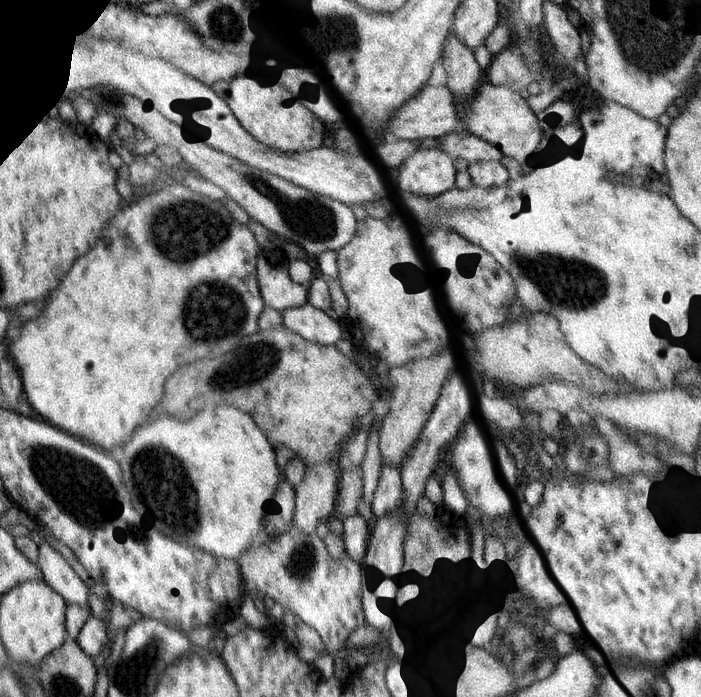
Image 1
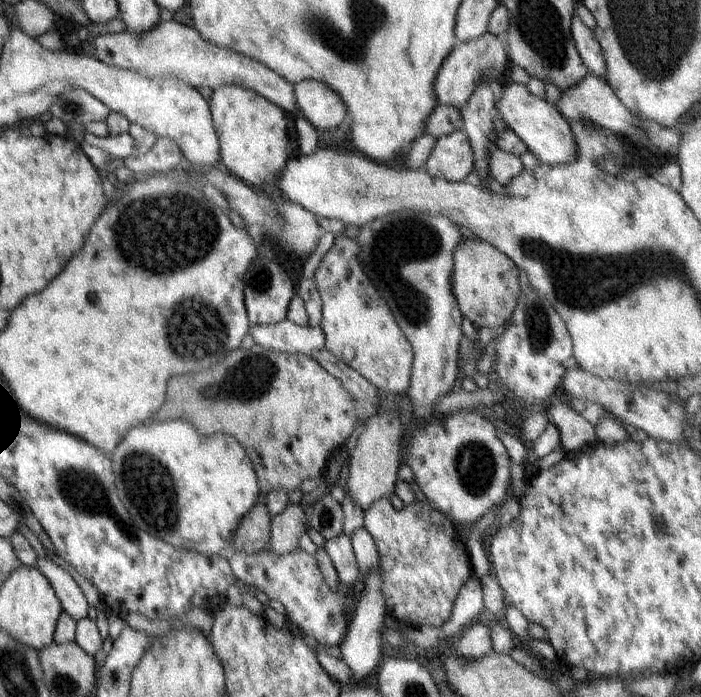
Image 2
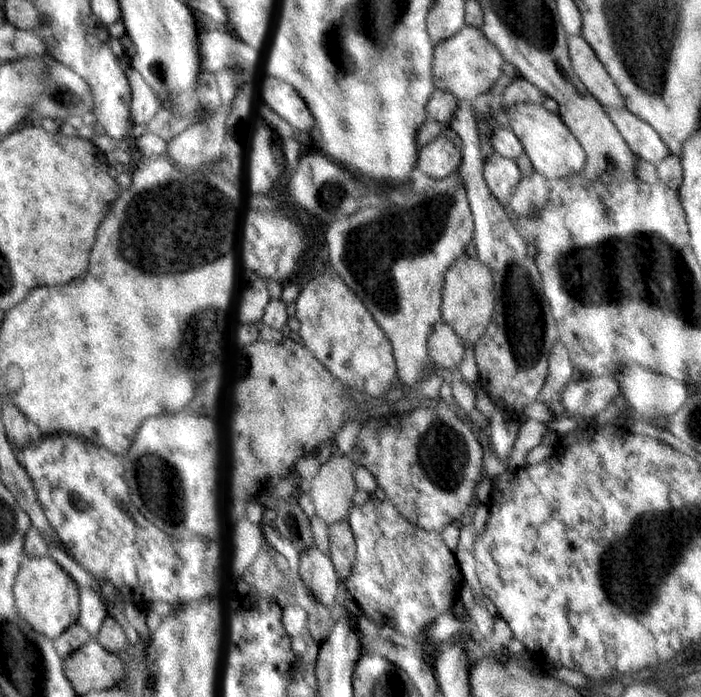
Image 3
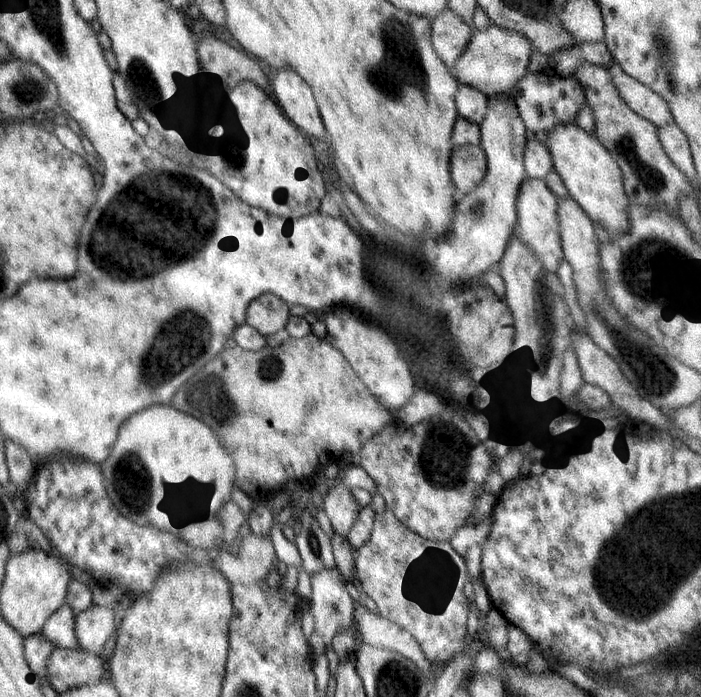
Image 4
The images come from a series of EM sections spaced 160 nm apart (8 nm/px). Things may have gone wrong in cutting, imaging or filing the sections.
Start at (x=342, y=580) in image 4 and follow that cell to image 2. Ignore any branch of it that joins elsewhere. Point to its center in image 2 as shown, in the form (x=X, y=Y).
(x=341, y=551)

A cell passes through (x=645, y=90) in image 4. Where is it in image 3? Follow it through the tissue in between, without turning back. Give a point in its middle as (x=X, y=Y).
(x=589, y=69)

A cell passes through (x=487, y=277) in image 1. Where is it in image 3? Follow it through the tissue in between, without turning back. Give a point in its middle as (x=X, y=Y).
(x=469, y=288)

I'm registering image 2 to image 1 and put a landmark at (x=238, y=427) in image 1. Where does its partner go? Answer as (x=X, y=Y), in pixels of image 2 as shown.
(x=235, y=443)

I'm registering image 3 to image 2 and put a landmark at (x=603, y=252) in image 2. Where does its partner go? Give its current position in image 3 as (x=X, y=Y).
(x=593, y=251)

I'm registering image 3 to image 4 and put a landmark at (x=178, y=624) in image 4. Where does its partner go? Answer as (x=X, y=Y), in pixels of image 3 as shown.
(x=196, y=627)

